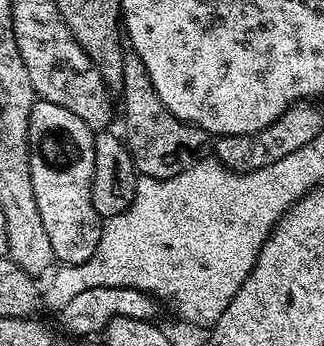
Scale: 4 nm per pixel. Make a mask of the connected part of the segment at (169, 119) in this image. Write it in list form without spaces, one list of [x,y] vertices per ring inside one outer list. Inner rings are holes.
[[[132,49],[125,52],[119,94],[121,103],[125,106],[125,148],[137,167],[138,176],[147,179],[170,179],[210,154],[211,136],[190,123],[179,121],[170,113],[167,105],[159,101],[159,93],[155,93],[143,61],[139,61]]]

